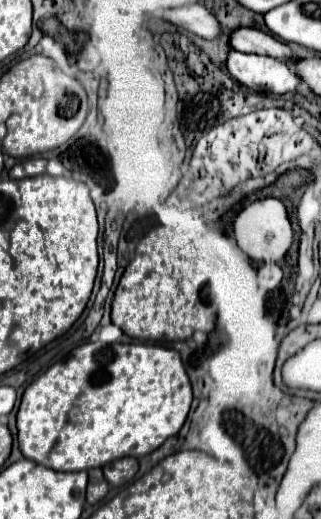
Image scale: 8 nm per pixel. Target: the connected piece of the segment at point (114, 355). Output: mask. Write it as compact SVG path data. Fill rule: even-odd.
M90 342L82 346L82 360L74 364L64 362L62 372L66 378L66 394L72 400L70 410L30 414L28 418L26 414L18 414L18 442L24 458L30 458L58 472L102 468L104 464L124 456L138 458L154 452L158 446L164 444L166 438L174 436L182 428L192 404L192 388L180 354L172 348L156 344L116 342L110 346L102 346L102 342Z

